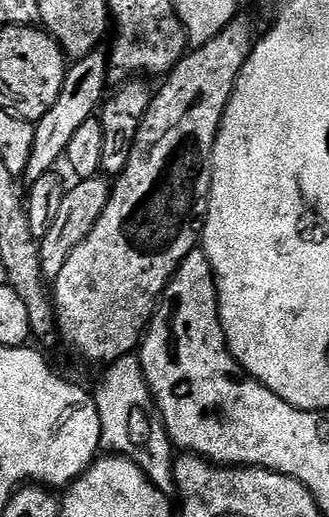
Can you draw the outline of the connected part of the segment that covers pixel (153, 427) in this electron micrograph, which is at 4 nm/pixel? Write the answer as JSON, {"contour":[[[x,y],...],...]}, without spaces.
{"contour":[[[130,353],[123,358],[117,359],[116,362],[110,363],[106,367],[106,370],[107,375],[104,376],[103,383],[99,386],[99,391],[94,391],[93,394],[95,407],[101,420],[101,428],[103,429],[102,445],[104,447],[112,446],[115,449],[112,451],[133,459],[147,473],[147,479],[158,490],[164,492],[174,491],[175,458],[173,457],[173,453],[171,454],[173,443],[163,426],[163,417],[159,414],[159,409],[155,407],[155,398],[151,395],[149,387],[147,387],[147,381],[143,375],[143,365],[139,363],[138,357],[134,353]]]}

